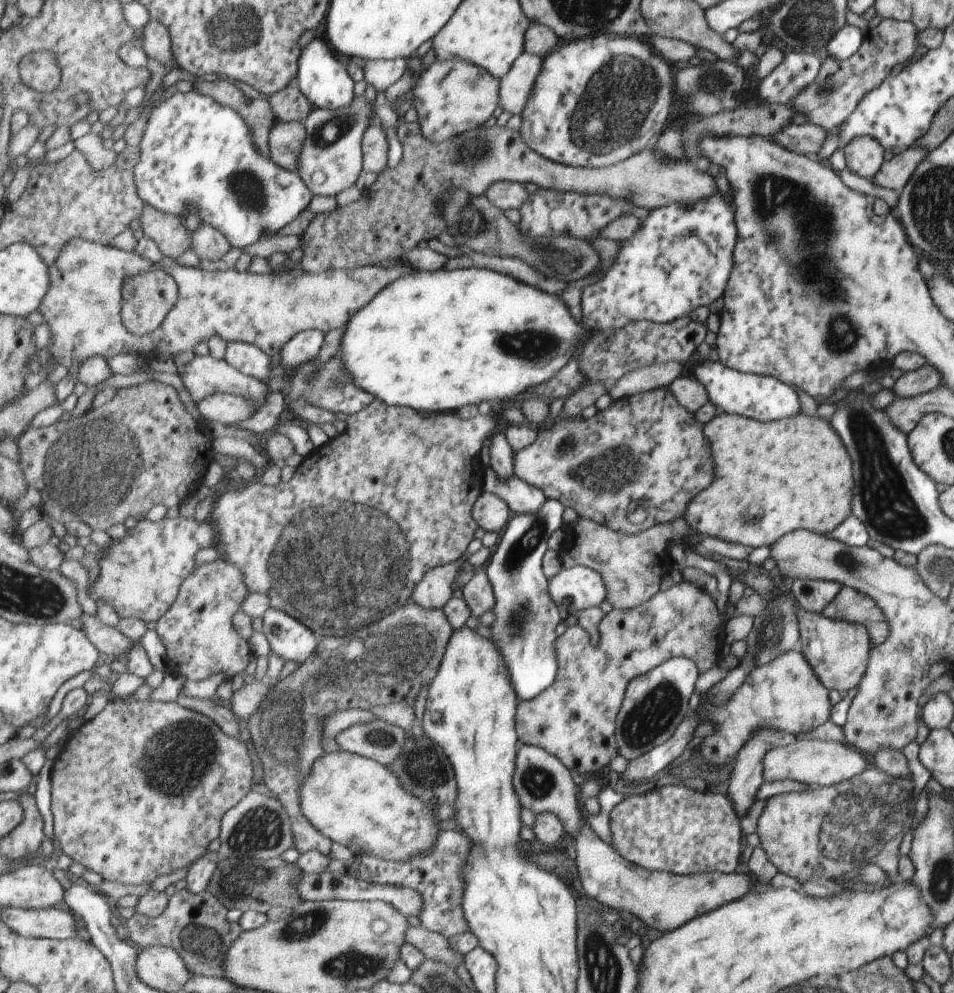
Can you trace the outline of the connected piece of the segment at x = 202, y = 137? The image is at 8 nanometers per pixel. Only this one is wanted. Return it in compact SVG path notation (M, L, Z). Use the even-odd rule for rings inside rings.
M196 89L175 93L153 108L141 140L140 153L133 170L142 200L161 212L183 218L187 216L188 205L192 205L202 222L225 234L235 248L251 246L265 235L279 233L309 206L313 198L313 192L297 172L278 166L270 156L259 152L251 124L241 112L219 104L213 96L205 96Z

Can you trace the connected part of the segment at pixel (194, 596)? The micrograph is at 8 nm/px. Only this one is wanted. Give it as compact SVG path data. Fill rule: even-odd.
M224 558L197 567L193 574L183 582L178 600L175 600L169 612L156 624L156 632L166 649L168 669L191 681L208 680L217 673L225 674L229 681L237 674L244 676L243 672L247 667L249 668L249 662L254 653L250 642L242 638L235 628L234 619L237 612L242 612L243 604L250 594L241 568L235 564L229 564Z

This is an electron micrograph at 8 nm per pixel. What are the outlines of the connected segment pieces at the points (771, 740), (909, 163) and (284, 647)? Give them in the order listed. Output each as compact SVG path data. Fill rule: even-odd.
M761 728L751 734L747 744L734 760L728 782L724 785L727 796L735 804L735 814L743 816L755 801L755 794L762 782L763 756L774 747L793 744L798 737L785 732Z
M911 145L907 149L899 151L899 154L894 154L891 160L887 160L887 163L883 163L881 170L874 176L871 182L886 190L900 193L903 186L905 186L913 175L913 170L915 170L917 164L927 154L925 148L915 148L915 146Z
M272 606L262 619L262 632L267 636L273 654L285 662L302 665L315 654L320 638L297 617Z

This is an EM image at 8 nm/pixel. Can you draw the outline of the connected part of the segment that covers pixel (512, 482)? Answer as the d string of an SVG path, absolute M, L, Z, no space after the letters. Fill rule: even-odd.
M491 467L486 470L484 491L493 492L501 500L505 500L513 515L537 512L547 500L541 489L530 486L515 476L509 480L501 480Z

